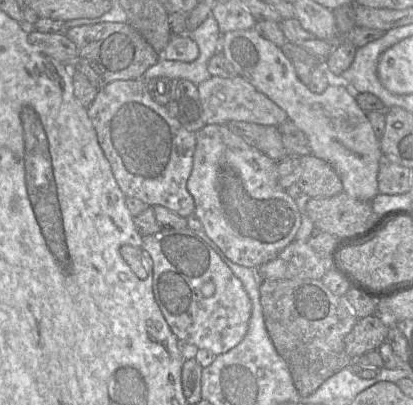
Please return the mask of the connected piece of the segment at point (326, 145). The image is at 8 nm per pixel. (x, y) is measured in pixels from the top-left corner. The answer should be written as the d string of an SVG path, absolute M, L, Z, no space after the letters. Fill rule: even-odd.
M235 30L221 36L220 51L233 64L239 76L266 95L271 101L286 112L290 119L306 135L310 152L315 157L324 160L336 171L343 185L343 191L352 198L371 201L378 193L378 169L382 152L379 140L365 112L342 85L329 85L324 92L316 94L310 91L297 76L293 62L289 60L271 41L261 37L255 30Z

